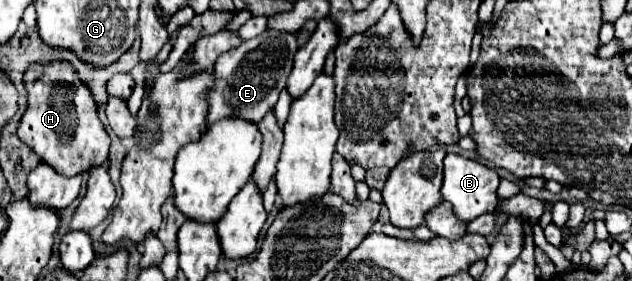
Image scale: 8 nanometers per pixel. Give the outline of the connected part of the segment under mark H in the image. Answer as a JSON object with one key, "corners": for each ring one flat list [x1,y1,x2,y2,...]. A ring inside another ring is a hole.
{"corners":[[52,62,48,66,34,64,24,74,24,84,28,90,28,110,18,126,22,142,64,176,76,176,108,162,110,138,98,120,90,90,76,78,68,62]]}

